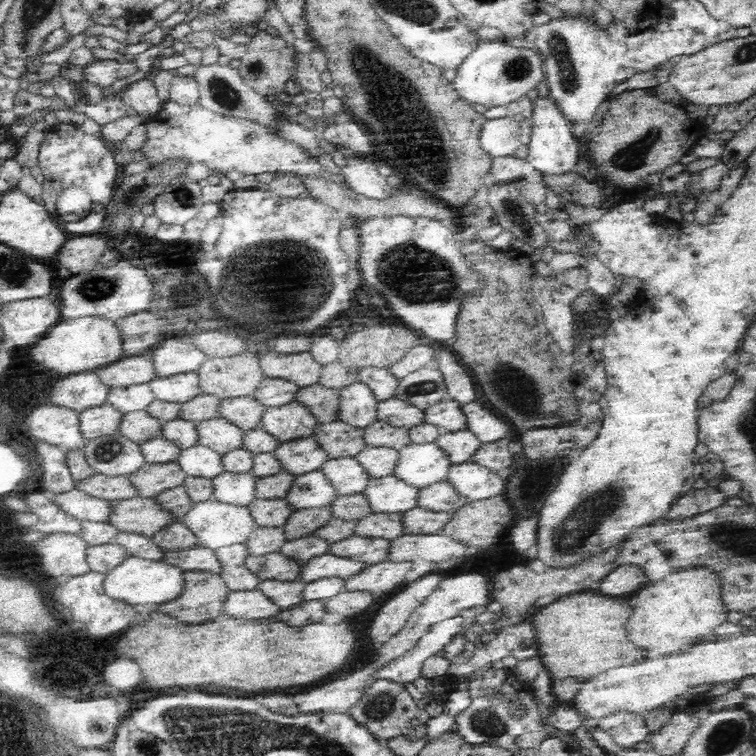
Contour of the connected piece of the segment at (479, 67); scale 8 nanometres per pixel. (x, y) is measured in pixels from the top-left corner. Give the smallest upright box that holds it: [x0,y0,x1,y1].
[453,40,546,108]

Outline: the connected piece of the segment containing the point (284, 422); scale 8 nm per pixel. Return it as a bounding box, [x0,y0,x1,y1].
[261,400,319,443]

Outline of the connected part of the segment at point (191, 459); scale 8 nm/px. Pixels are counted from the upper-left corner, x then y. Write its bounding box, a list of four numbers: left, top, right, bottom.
[178,444,226,478]

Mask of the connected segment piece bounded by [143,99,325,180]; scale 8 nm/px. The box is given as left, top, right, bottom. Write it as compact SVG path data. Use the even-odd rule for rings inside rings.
M168 99L162 103L158 114L146 118L145 124L148 125L148 143L143 152L154 165L168 159L190 159L190 163L202 162L217 174L237 170L246 175L273 172L291 174L303 180L324 178L325 168L320 157L297 142L289 142L280 131L274 131L274 127L246 118L216 114L199 103L180 105Z

